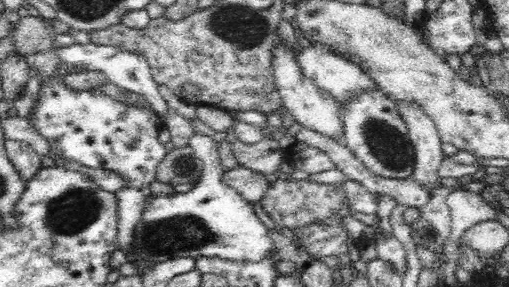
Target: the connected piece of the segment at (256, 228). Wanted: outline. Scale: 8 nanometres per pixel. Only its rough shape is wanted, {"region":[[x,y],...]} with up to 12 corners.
{"region":[[214,136],[186,193],[150,195],[132,253],[260,262],[274,249],[252,204],[222,182]]}

